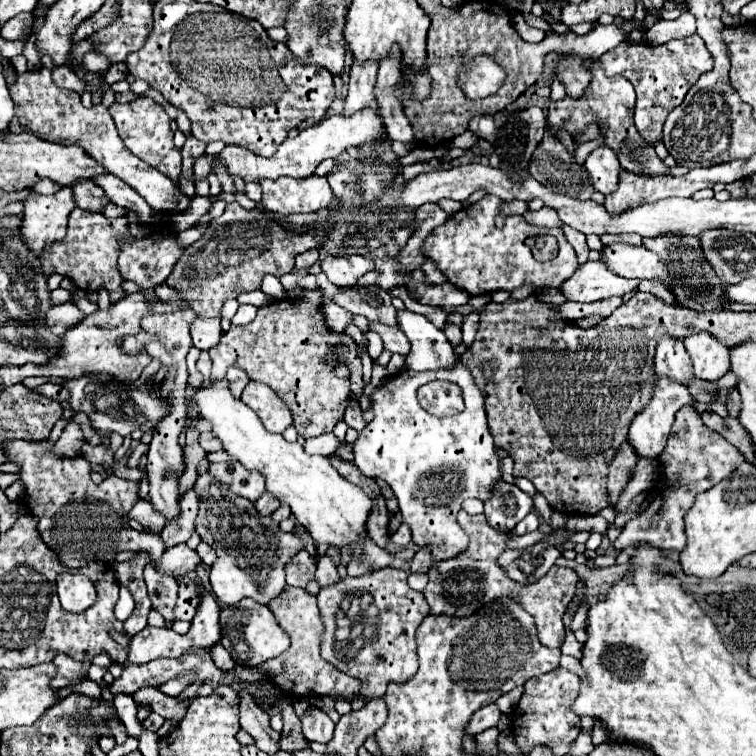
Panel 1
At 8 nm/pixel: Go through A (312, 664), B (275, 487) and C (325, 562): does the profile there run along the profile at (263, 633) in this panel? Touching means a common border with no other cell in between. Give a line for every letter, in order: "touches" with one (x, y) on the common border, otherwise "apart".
A: touches (283, 630)
B: apart
C: apart

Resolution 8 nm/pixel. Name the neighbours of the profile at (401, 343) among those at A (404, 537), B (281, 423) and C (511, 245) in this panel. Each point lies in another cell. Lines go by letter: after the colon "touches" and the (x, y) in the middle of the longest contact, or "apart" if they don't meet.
A: apart
B: apart
C: apart

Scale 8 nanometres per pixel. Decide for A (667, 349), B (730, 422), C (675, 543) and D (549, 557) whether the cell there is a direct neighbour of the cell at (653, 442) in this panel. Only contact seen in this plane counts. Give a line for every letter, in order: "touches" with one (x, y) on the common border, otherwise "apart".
A: touches (672, 377)
B: apart
C: touches (670, 429)
D: apart

